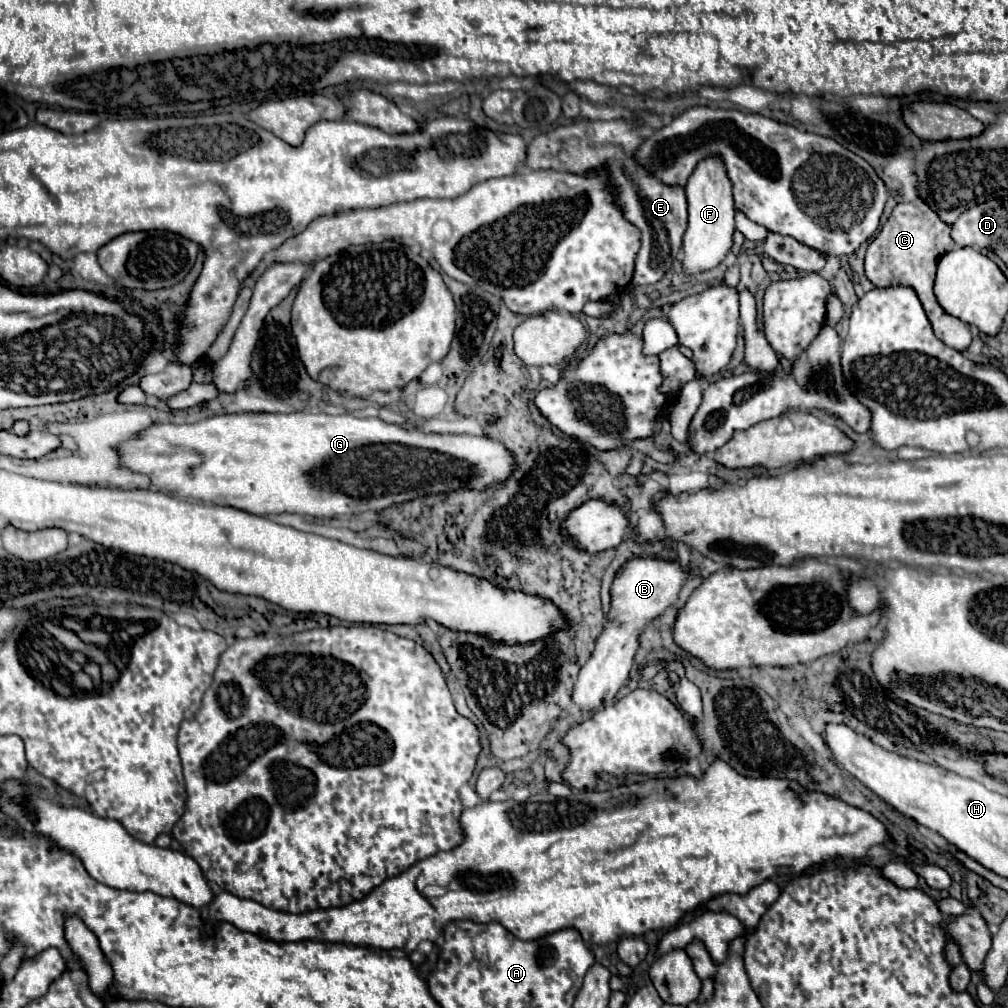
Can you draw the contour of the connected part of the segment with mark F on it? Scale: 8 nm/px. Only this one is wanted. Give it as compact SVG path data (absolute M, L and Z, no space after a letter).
M711 156L697 164L695 172L689 176L685 186L687 202L689 202L689 228L683 236L683 272L687 276L697 276L699 272L713 270L727 252L733 248L733 232L735 232L735 208L731 196L731 182L727 178L725 166L719 156Z

